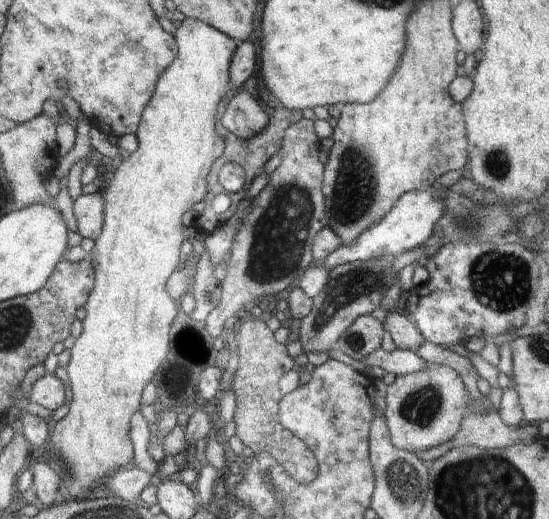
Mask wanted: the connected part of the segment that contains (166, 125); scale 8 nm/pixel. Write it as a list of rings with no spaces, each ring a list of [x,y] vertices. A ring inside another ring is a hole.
[[[185,18],[180,25],[180,28],[176,29],[174,38],[177,41],[178,57],[175,61],[175,65],[171,65],[171,69],[167,69],[167,73],[163,73],[163,77],[159,79],[159,87],[156,85],[156,91],[147,108],[142,113],[141,125],[136,133],[138,139],[138,148],[130,155],[128,159],[121,160],[118,165],[112,179],[108,182],[105,189],[102,189],[102,196],[104,201],[104,227],[102,233],[94,241],[95,245],[91,252],[88,254],[91,257],[92,264],[94,265],[96,273],[96,285],[95,289],[91,291],[91,297],[87,300],[86,311],[87,315],[82,320],[82,333],[77,337],[75,343],[70,348],[71,357],[68,365],[65,367],[70,377],[71,395],[68,398],[69,412],[63,419],[56,421],[49,439],[47,458],[54,458],[54,461],[58,463],[54,467],[62,478],[62,488],[60,489],[65,496],[66,501],[63,503],[74,502],[75,500],[81,500],[85,498],[85,495],[89,491],[93,491],[95,487],[99,487],[101,483],[106,481],[108,475],[114,474],[119,470],[123,470],[129,467],[129,463],[133,461],[133,443],[131,443],[131,437],[129,437],[129,421],[131,421],[131,415],[139,409],[139,403],[141,403],[141,393],[143,393],[143,387],[149,384],[154,379],[155,372],[159,369],[159,363],[165,362],[167,352],[170,351],[170,333],[169,327],[172,327],[174,320],[177,317],[177,307],[173,303],[173,298],[170,296],[169,291],[166,289],[168,283],[167,279],[173,275],[179,265],[179,259],[181,259],[181,245],[183,241],[189,237],[185,235],[185,229],[183,229],[183,213],[189,211],[197,201],[203,201],[207,191],[207,175],[210,175],[211,165],[217,163],[219,157],[225,151],[225,142],[222,137],[219,137],[219,133],[215,133],[215,115],[217,115],[217,105],[221,101],[221,95],[223,91],[228,91],[229,87],[229,61],[231,57],[234,57],[235,41],[227,34],[215,29],[214,26],[210,26],[207,22],[201,20]]]

